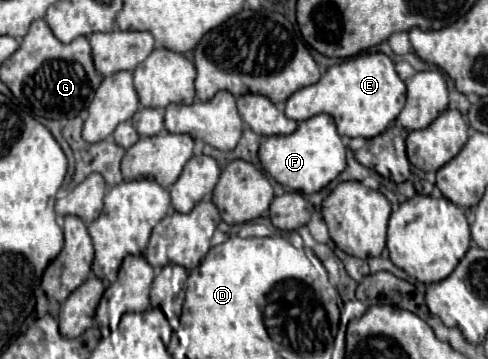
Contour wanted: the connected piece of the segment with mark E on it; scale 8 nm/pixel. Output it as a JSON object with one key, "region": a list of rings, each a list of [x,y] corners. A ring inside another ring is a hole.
{"region":[[[368,52],[334,64],[326,70],[322,80],[300,88],[286,102],[286,116],[302,122],[320,112],[336,120],[338,134],[348,138],[372,138],[386,132],[398,118],[406,104],[406,84],[400,80],[394,62],[382,52]]]}

